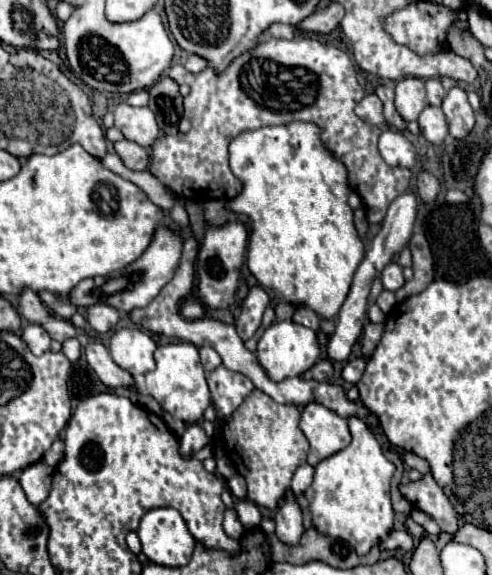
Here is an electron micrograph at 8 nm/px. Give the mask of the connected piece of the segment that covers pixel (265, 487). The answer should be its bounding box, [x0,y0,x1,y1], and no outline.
[223,389,309,509]

